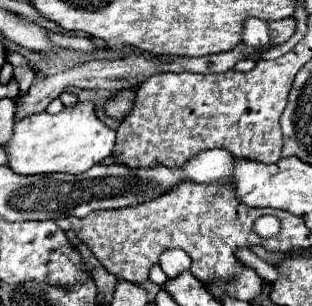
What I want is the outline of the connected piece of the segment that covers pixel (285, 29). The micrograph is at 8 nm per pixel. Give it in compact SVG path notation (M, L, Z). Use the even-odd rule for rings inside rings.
M284 18L284 20L268 22L268 30L270 30L272 44L284 44L296 32L296 20L294 18Z

